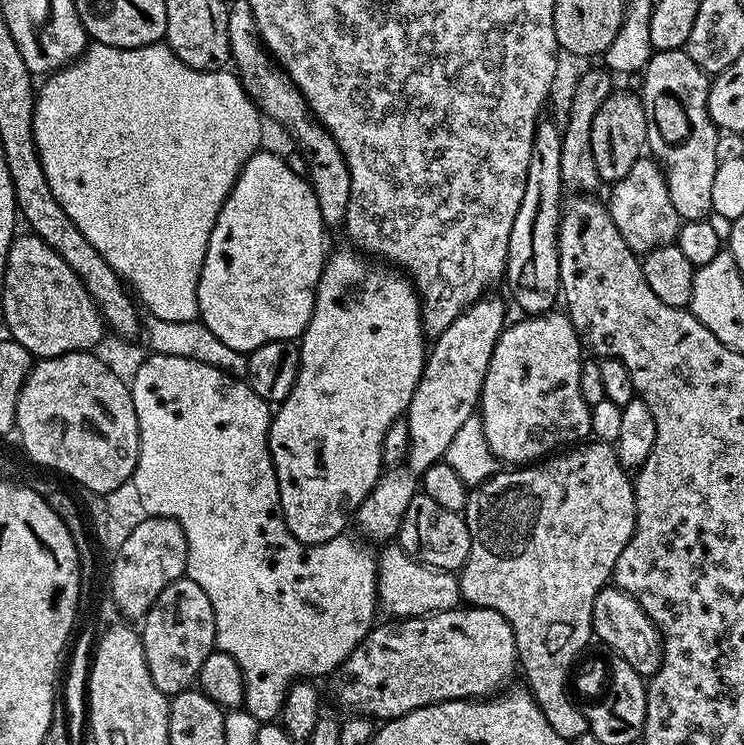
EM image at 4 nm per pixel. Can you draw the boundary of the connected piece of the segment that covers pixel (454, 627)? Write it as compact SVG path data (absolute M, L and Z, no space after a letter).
M457 606L449 612L400 618L388 623L392 624L377 623L334 673L336 700L342 707L349 708L349 713L363 714L383 722L427 704L441 704L443 700L491 698L507 685L504 683L512 675L517 675L514 630L498 610Z

